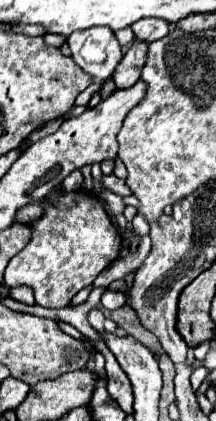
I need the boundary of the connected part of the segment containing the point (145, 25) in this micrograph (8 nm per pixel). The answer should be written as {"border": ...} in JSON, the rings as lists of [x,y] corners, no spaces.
{"border":[[[140,19],[132,25],[132,31],[138,41],[152,43],[156,39],[162,39],[168,33],[168,23],[160,19]]]}

